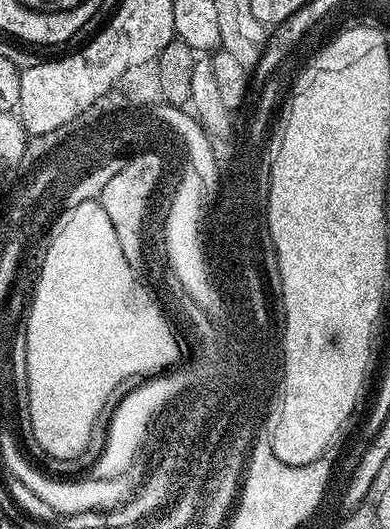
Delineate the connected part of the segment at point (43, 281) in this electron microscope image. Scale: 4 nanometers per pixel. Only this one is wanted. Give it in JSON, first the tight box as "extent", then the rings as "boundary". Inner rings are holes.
{"extent":[23,199,182,458],"boundary":[[[99,199],[89,204],[78,206],[75,213],[66,218],[66,226],[61,229],[60,236],[54,238],[52,252],[46,254],[44,277],[38,278],[38,286],[33,288],[30,295],[30,303],[26,308],[26,323],[23,325],[23,357],[24,365],[28,371],[28,409],[30,410],[30,422],[34,430],[34,438],[38,438],[38,446],[46,450],[46,454],[54,454],[54,458],[74,458],[90,442],[90,434],[94,430],[94,422],[101,419],[104,403],[116,392],[119,384],[132,380],[135,376],[151,377],[165,370],[171,369],[181,359],[182,344],[172,333],[168,320],[164,317],[162,309],[156,305],[156,300],[140,285],[141,277],[126,262],[122,255],[122,246],[118,246],[118,238],[114,235],[114,226],[110,222],[106,210],[100,205]]]}

